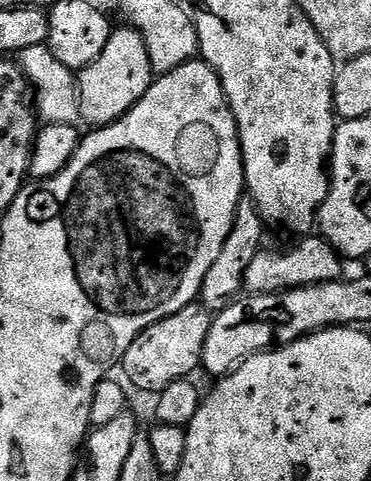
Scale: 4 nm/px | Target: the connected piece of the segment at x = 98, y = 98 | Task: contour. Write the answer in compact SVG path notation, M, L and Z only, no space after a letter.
M121 25L118 31L117 28L110 30L109 40L103 53L99 53L99 57L95 57L95 61L84 67L77 75L77 94L81 106L81 119L84 122L89 122L88 126L93 129L108 127L116 119L122 119L145 96L154 78L153 66L147 57L147 45L143 45L143 37L139 37L137 30L128 25Z

